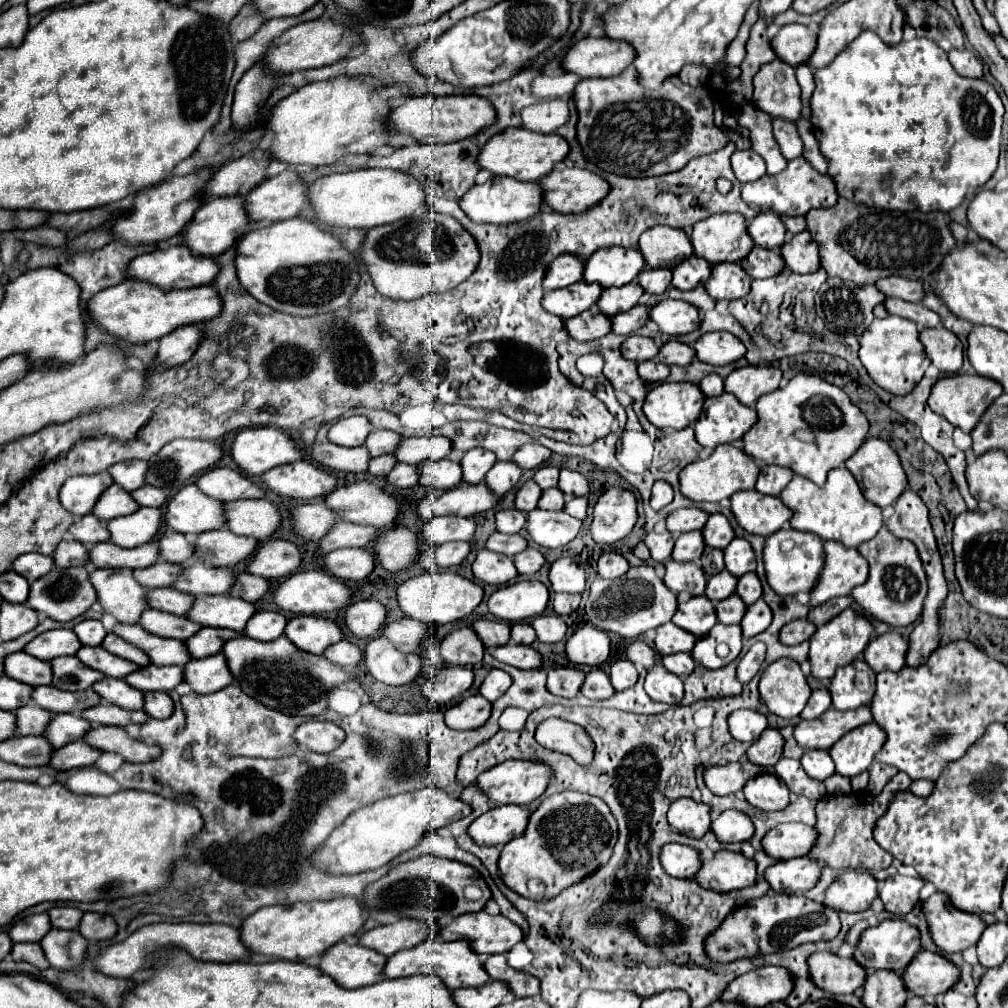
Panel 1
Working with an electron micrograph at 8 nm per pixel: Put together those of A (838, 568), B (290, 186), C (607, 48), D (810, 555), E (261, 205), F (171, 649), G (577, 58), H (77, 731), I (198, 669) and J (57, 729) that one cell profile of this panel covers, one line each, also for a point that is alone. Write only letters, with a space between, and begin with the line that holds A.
A
B E
C G
D
F
H J
I

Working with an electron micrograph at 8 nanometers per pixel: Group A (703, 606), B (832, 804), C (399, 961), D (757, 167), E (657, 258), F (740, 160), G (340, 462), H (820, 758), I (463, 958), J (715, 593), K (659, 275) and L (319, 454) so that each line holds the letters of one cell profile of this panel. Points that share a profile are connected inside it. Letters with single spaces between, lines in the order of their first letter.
A
B
C I
D F
E
G L
H
J
K

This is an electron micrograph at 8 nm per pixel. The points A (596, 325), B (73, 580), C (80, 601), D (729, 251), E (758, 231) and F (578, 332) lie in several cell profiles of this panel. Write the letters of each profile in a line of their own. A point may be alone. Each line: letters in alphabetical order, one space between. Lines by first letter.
A F
B C
D
E

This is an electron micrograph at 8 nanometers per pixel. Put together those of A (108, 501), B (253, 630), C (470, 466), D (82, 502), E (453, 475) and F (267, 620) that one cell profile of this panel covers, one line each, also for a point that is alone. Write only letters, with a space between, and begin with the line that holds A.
A
B F
C
D
E

